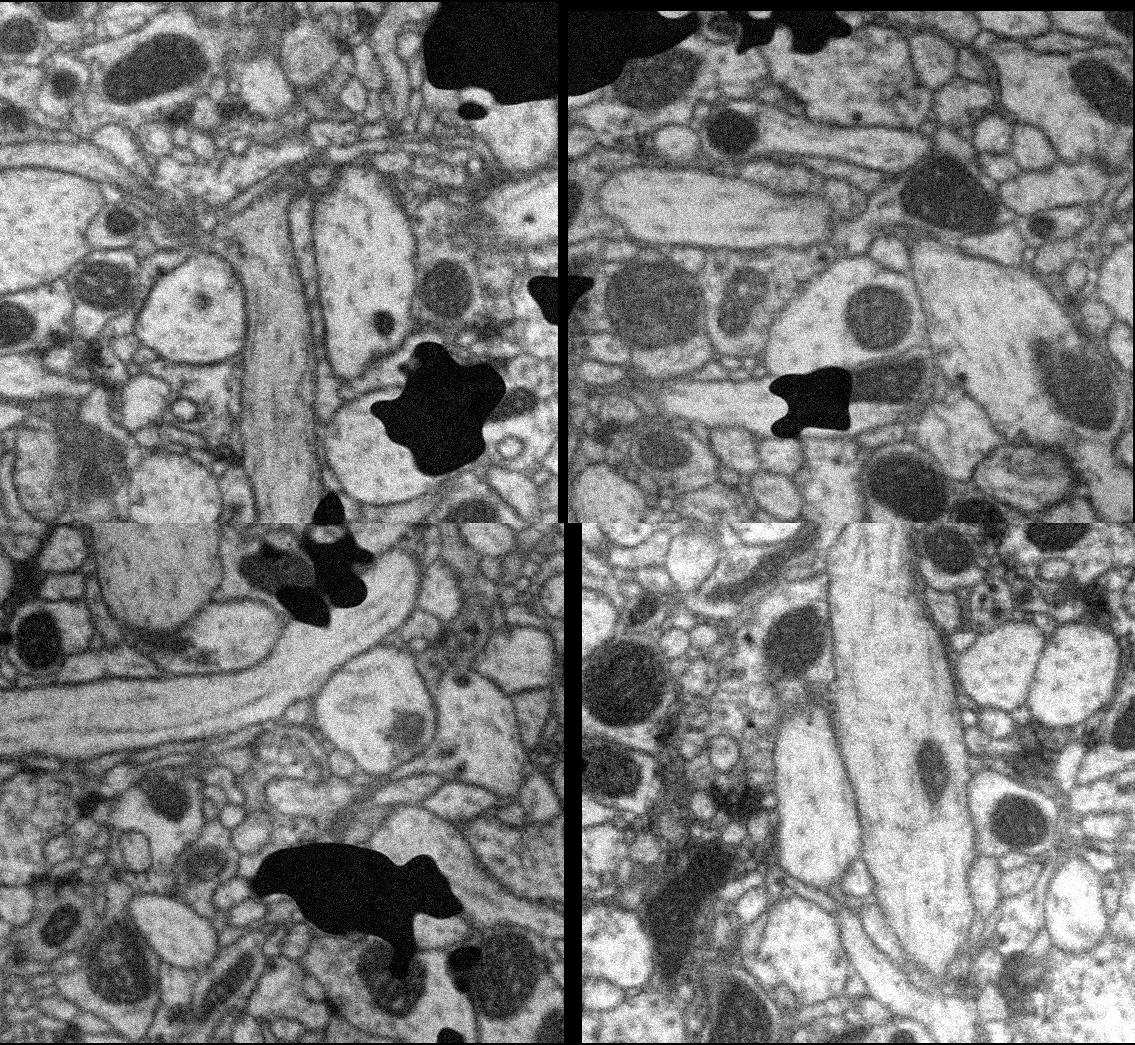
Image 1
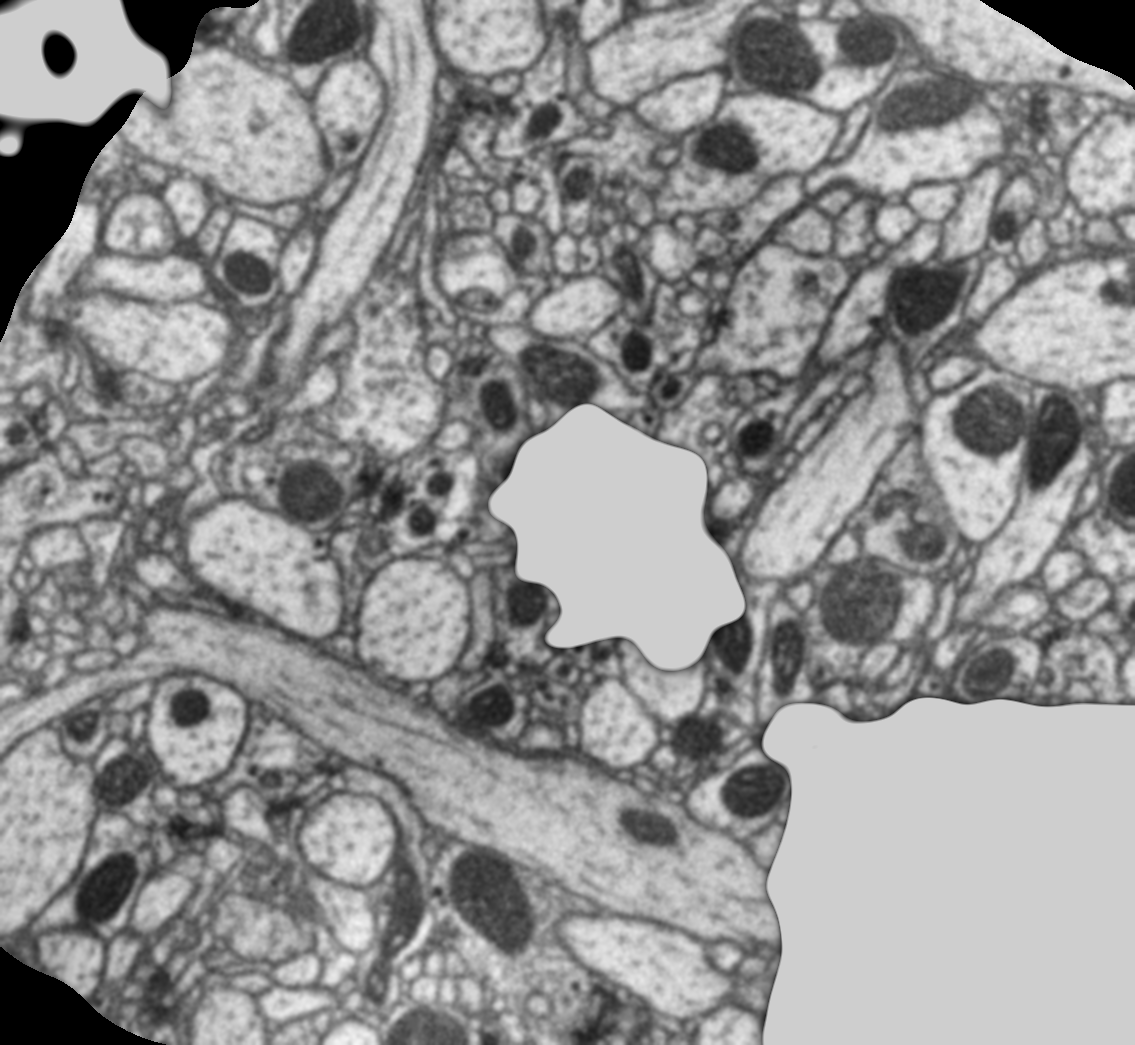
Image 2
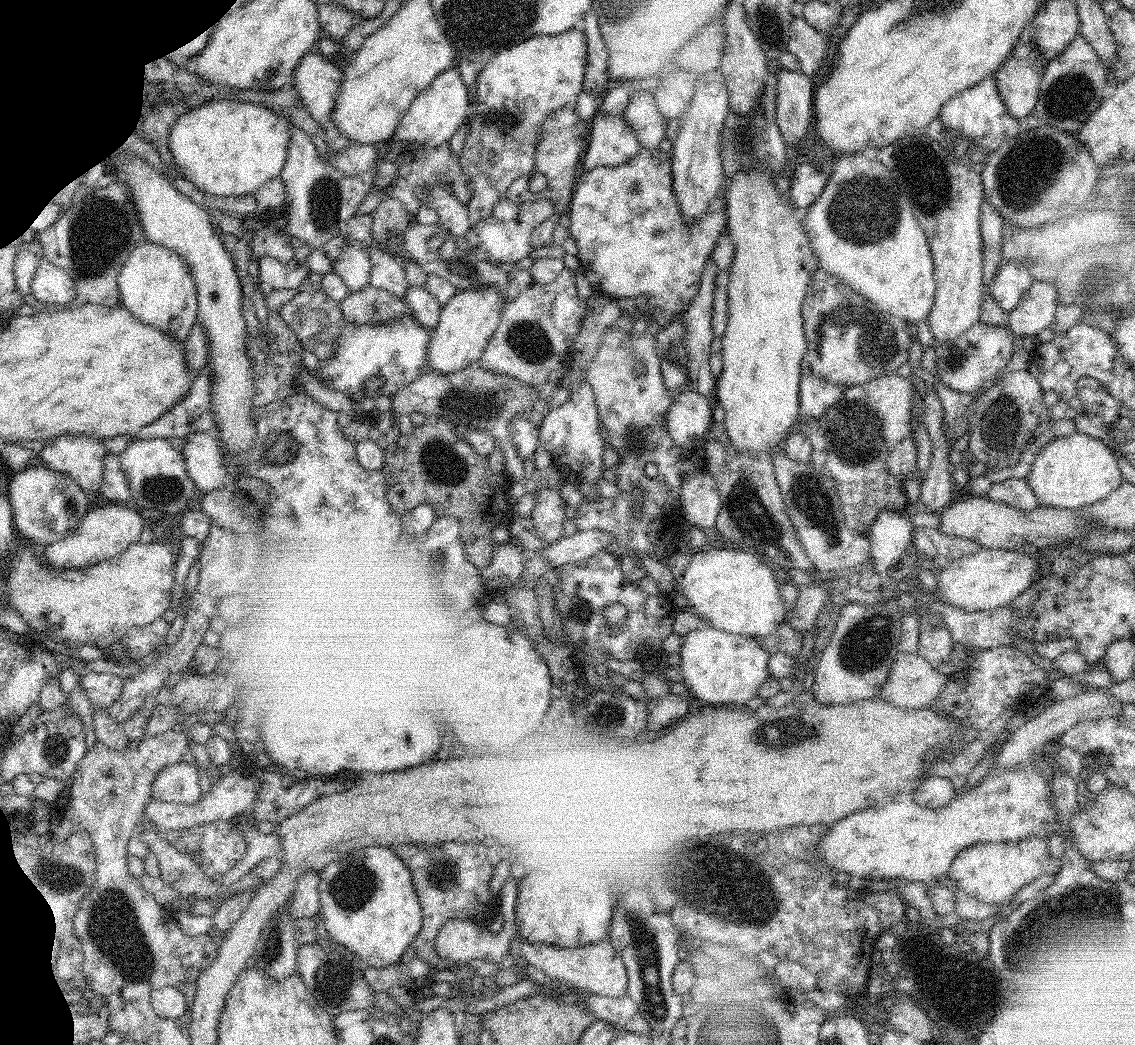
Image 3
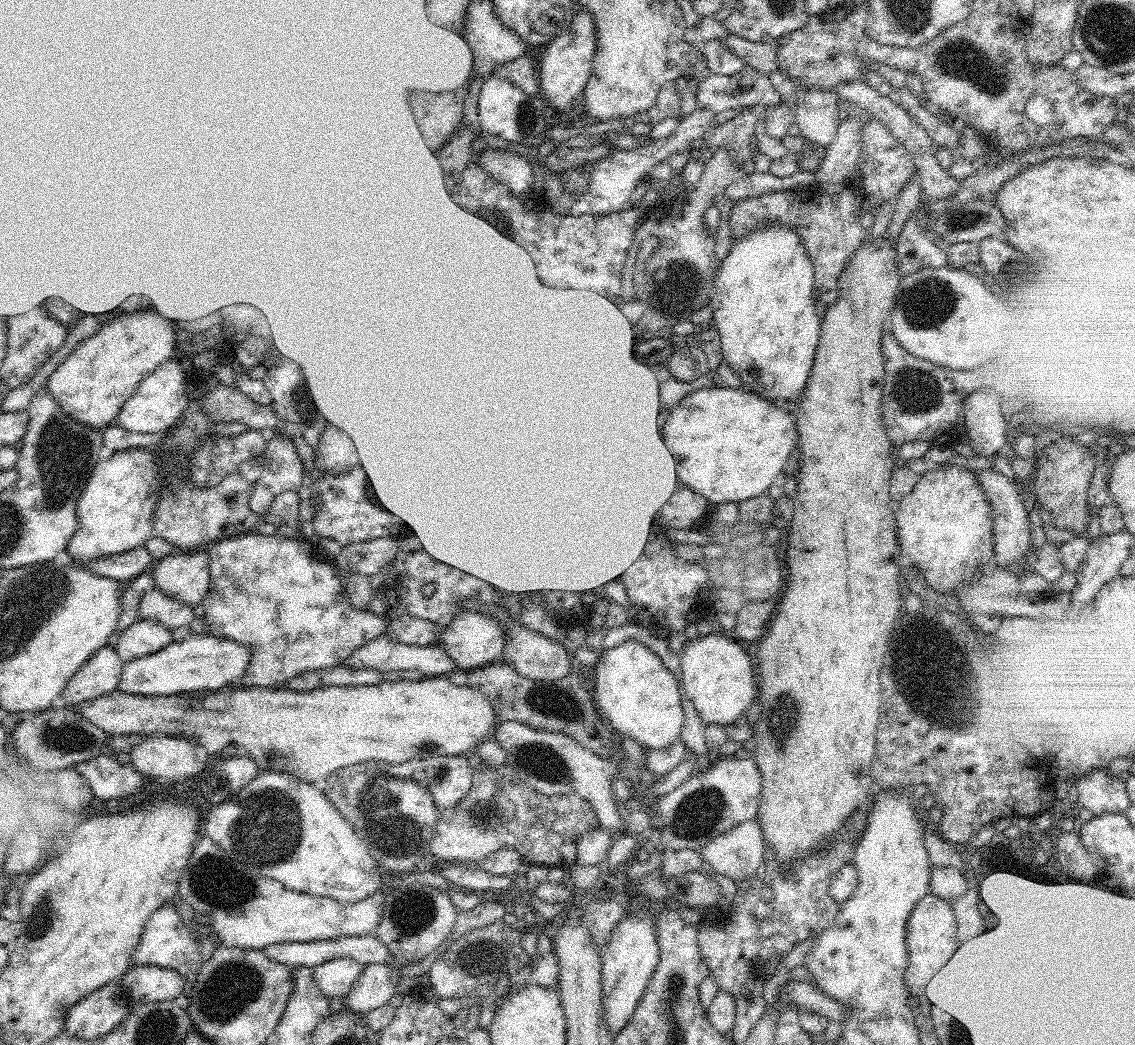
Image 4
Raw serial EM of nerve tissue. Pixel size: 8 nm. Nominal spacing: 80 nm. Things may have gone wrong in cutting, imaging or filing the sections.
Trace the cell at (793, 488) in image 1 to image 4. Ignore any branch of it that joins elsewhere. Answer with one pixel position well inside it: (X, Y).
(378, 982)

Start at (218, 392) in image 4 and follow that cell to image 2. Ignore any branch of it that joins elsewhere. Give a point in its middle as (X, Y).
(640, 211)

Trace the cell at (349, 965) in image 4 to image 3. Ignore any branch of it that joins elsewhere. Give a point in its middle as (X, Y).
(1010, 282)

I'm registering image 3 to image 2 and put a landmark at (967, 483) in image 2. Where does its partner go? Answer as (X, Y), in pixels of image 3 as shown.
(880, 271)

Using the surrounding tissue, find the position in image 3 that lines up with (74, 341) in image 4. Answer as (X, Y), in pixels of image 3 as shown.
(373, 33)

